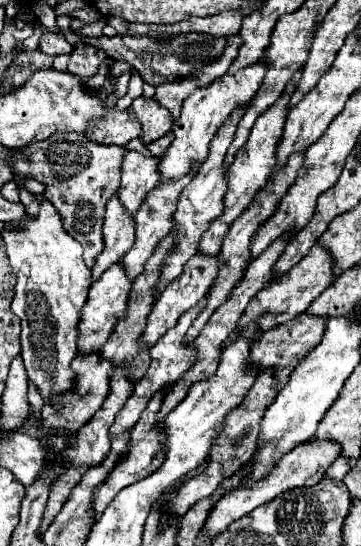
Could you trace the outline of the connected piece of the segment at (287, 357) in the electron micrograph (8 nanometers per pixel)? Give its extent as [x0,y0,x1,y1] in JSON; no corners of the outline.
[251,314,327,384]

